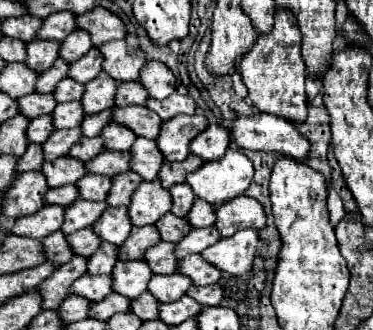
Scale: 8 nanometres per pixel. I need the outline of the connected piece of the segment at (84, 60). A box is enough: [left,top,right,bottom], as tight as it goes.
[68,48,102,84]

